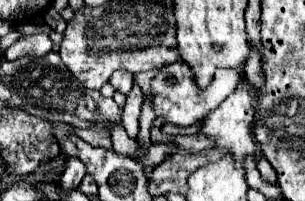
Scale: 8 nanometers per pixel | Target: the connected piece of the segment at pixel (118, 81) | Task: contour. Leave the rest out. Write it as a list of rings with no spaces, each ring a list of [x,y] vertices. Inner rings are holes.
[[[116,71],[112,77],[110,77],[110,85],[120,91],[120,93],[128,93],[134,85],[134,75],[130,71]]]

